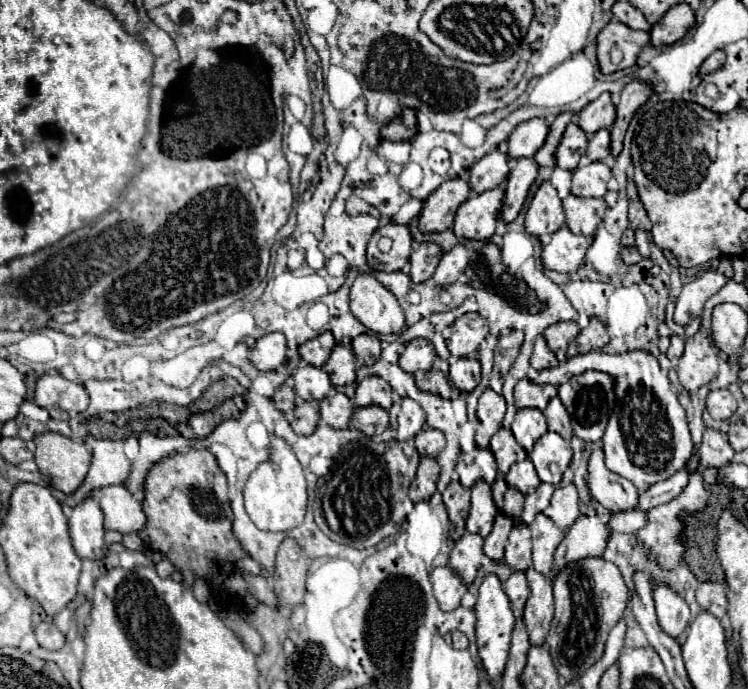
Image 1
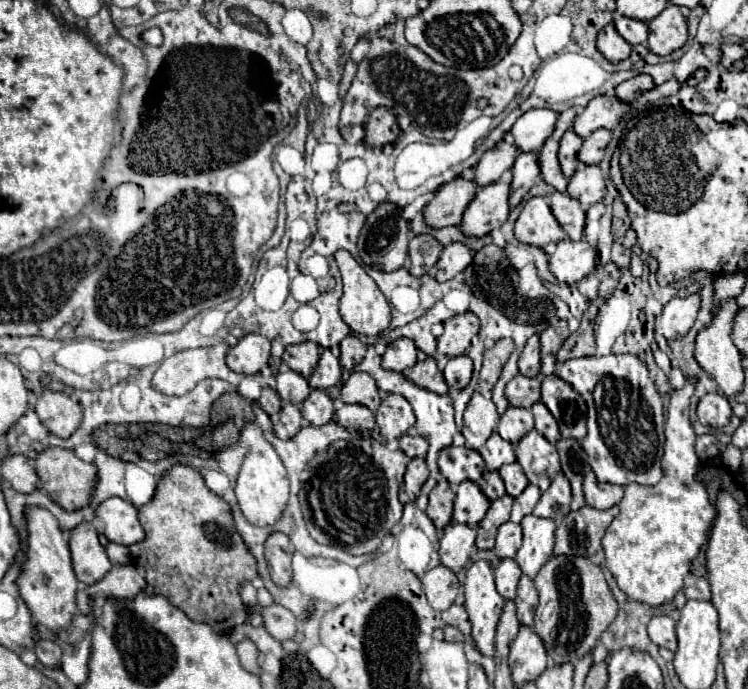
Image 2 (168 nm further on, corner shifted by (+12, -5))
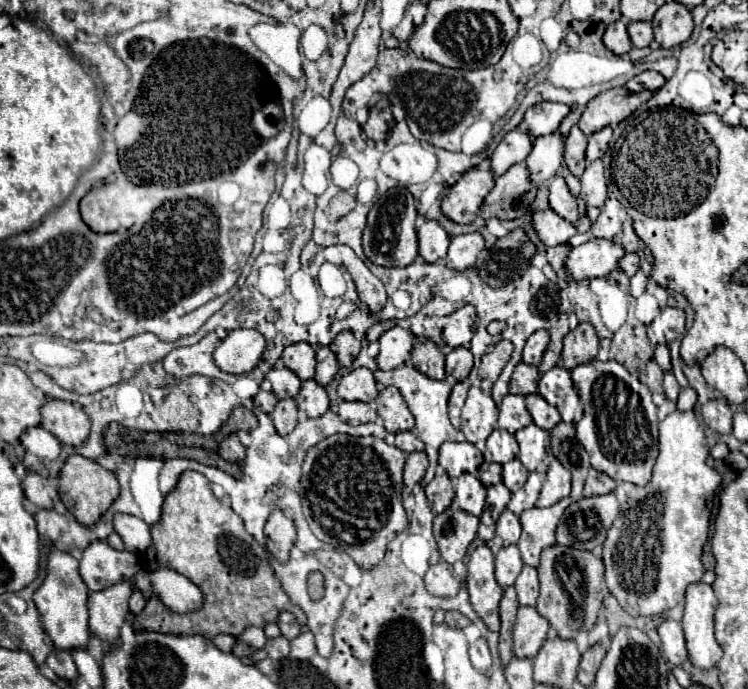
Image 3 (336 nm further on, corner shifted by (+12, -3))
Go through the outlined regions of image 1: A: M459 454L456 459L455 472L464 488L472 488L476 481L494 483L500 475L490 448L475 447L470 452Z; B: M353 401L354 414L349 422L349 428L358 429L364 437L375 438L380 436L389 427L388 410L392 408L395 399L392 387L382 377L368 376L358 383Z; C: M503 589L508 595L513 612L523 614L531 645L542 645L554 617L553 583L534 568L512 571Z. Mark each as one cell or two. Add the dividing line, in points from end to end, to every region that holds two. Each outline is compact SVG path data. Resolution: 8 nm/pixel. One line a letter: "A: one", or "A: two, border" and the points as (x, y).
A: one
B: two, border (355, 408), (368, 404), (377, 404), (387, 410)
C: two, border (525, 572), (529, 592), (522, 612)

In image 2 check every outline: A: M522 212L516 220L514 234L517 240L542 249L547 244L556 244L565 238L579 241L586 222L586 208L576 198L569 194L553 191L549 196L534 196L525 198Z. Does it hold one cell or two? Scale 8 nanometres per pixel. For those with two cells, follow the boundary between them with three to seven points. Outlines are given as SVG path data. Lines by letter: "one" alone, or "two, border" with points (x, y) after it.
A: two, border (546, 196), (546, 202), (551, 209), (551, 213), (567, 237)

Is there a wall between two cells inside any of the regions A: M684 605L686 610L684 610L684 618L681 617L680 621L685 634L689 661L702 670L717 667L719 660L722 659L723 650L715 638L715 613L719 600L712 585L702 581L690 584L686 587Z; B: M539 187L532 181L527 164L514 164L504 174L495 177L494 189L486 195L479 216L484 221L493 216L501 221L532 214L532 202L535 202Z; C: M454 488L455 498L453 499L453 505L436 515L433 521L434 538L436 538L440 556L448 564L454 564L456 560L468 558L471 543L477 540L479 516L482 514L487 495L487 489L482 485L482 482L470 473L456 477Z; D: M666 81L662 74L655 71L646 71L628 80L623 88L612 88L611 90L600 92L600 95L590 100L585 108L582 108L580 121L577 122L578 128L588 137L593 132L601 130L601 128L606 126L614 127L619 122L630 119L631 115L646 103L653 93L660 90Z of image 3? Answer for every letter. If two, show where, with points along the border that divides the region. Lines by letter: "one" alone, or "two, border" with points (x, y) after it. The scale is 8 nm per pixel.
A: one
B: one
C: two, border (453, 505), (466, 511), (478, 517)
D: two, border (624, 87), (630, 91), (649, 90), (652, 93)

